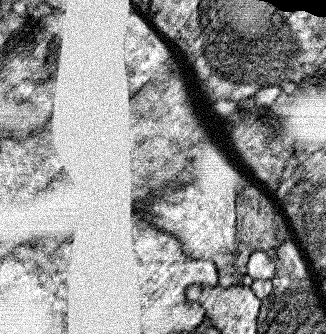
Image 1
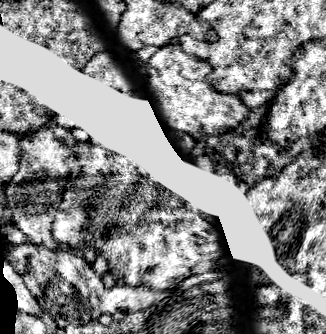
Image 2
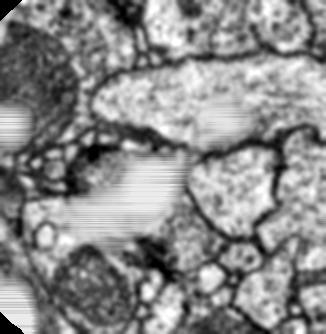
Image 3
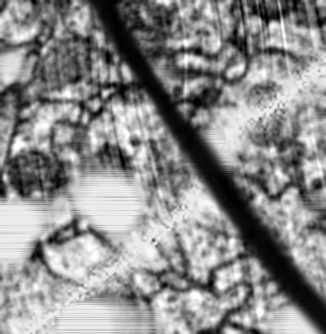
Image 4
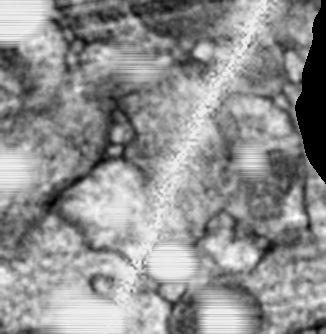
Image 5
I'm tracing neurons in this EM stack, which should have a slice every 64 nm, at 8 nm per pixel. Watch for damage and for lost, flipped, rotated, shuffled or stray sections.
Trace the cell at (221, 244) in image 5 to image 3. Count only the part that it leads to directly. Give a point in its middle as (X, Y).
(167, 314)

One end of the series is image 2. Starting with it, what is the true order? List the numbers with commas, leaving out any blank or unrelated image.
2, 4, 5, 1, 3

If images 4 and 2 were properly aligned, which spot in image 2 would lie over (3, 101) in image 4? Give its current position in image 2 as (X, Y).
(8, 257)

